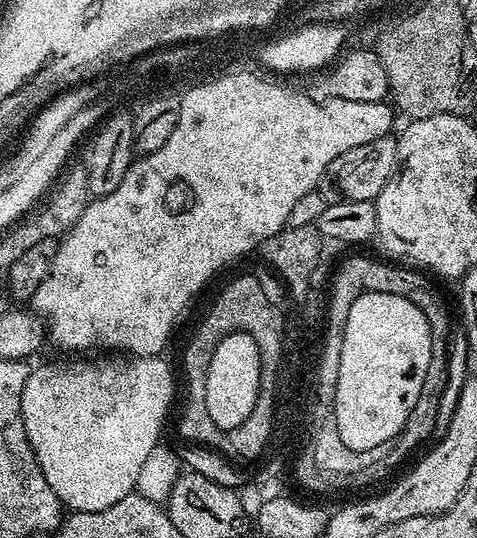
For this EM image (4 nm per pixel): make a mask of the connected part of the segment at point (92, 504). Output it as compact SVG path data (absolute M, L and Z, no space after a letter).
M161 356L122 359L126 361L66 360L70 361L63 365L31 368L22 392L24 431L48 487L56 491L63 506L75 513L95 513L135 492L144 459L160 445L158 436L174 401L174 373Z

